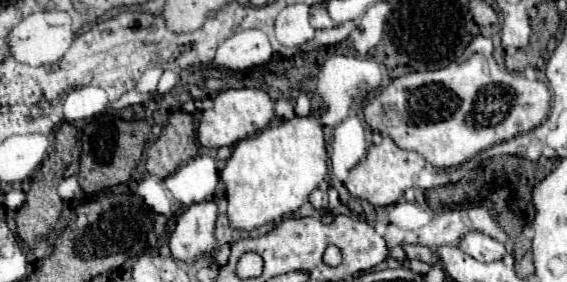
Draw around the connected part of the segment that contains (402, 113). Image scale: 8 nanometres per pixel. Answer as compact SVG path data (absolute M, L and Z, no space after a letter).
M479 35L469 43L465 53L457 61L451 61L445 69L415 71L393 79L389 87L365 107L367 125L373 131L389 135L399 149L421 153L421 157L425 157L425 161L437 169L457 167L495 143L509 141L525 131L535 129L549 113L551 93L547 85L541 81L531 81L523 73L499 67L493 51L492 41Z

